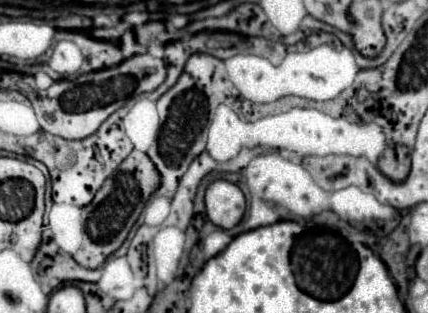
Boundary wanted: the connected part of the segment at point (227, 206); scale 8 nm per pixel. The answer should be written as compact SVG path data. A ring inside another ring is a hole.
M218 179L206 189L206 213L214 225L232 229L240 223L244 211L246 199L238 185Z

